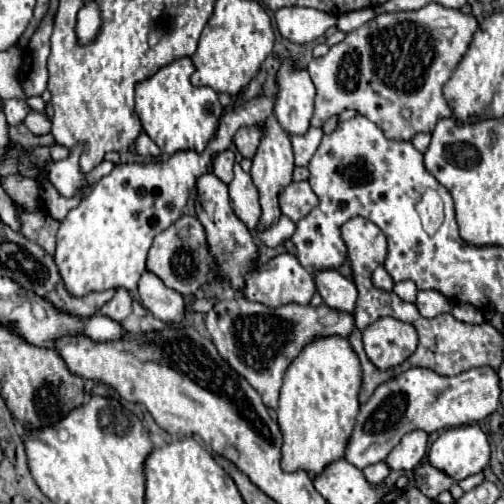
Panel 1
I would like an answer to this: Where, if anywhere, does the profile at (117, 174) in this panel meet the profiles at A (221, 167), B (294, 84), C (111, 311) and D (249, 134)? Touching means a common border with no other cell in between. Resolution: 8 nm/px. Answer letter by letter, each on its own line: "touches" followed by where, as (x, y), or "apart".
A: touches (217, 153)
B: touches (274, 105)
C: touches (125, 289)
D: touches (239, 129)

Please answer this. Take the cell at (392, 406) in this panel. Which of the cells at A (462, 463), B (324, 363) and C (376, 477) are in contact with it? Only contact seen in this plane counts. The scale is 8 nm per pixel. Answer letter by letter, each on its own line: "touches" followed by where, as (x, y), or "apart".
A: touches (459, 425)
B: touches (352, 431)
C: touches (374, 463)

